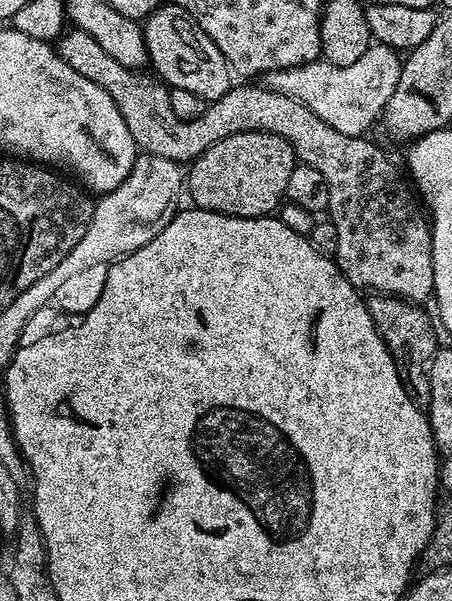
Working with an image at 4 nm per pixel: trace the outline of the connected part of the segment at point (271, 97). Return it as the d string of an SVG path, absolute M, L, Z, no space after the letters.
M66 30L61 33L55 47L63 62L71 66L71 70L83 74L83 78L91 78L95 86L103 86L103 90L111 94L111 102L119 106L119 114L123 114L123 122L127 122L127 130L131 130L131 138L142 153L178 162L192 162L198 160L208 148L215 146L215 142L231 138L231 134L270 132L281 136L293 147L298 161L307 166L315 166L315 170L319 170L319 174L323 174L323 179L327 182L327 216L332 220L335 230L339 230L339 250L335 263L341 269L342 276L346 276L358 290L370 288L370 293L394 296L406 302L425 302L433 296L433 234L430 221L423 215L406 177L397 173L388 154L379 145L372 144L369 138L339 134L339 130L327 126L327 122L323 122L319 114L307 110L303 102L257 82L241 82L241 85L238 83L229 87L223 98L206 103L199 118L184 120L171 110L169 88L156 75L115 62L115 58L111 58L111 54L107 54L107 50L103 50L103 46L99 46L99 42L91 38L91 34Z

